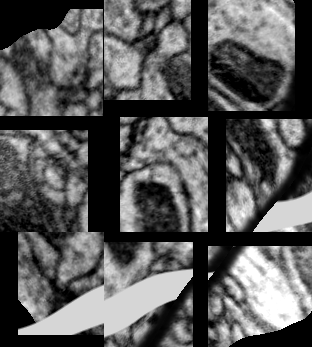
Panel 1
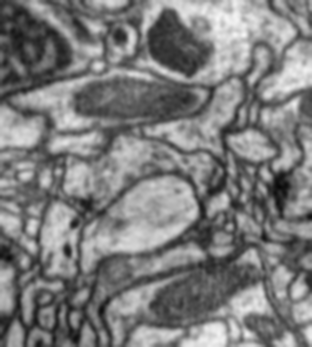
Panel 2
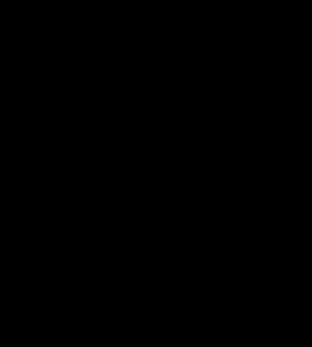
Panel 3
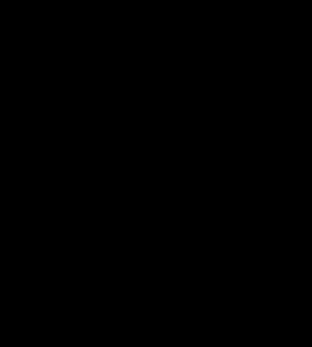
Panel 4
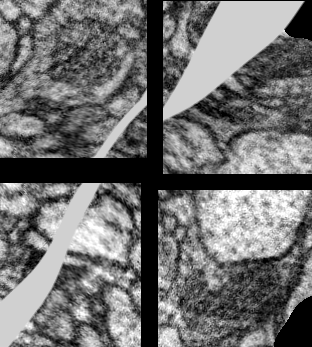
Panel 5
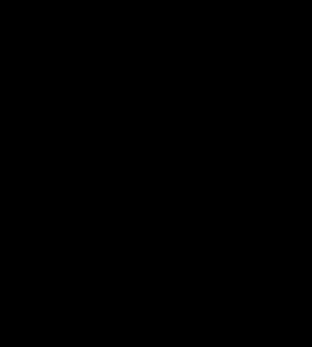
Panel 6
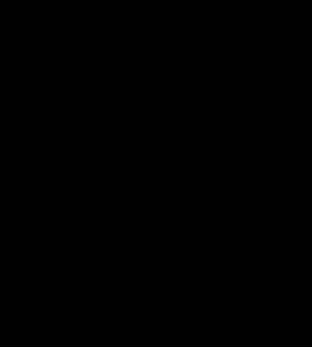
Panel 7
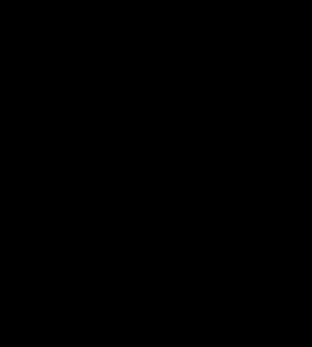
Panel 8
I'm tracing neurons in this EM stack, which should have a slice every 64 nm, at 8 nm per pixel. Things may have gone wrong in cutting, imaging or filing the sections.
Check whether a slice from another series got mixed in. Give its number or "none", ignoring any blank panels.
5

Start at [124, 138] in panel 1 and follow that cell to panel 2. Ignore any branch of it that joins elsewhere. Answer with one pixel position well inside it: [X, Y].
[221, 201]

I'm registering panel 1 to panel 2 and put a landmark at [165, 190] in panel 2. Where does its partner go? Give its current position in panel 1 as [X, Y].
[166, 179]

